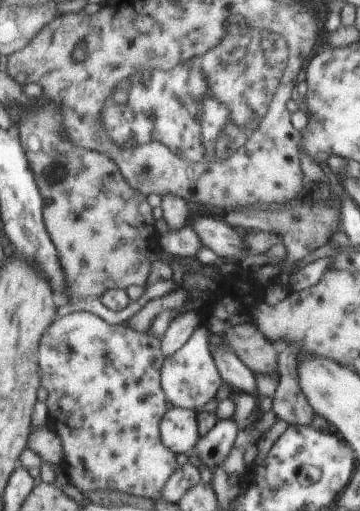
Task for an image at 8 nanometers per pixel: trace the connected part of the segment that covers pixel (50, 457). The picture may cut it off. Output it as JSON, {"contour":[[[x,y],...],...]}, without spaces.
{"contour":[[[45,424],[33,428],[28,447],[39,454],[44,462],[64,467],[66,454],[62,439]]]}

